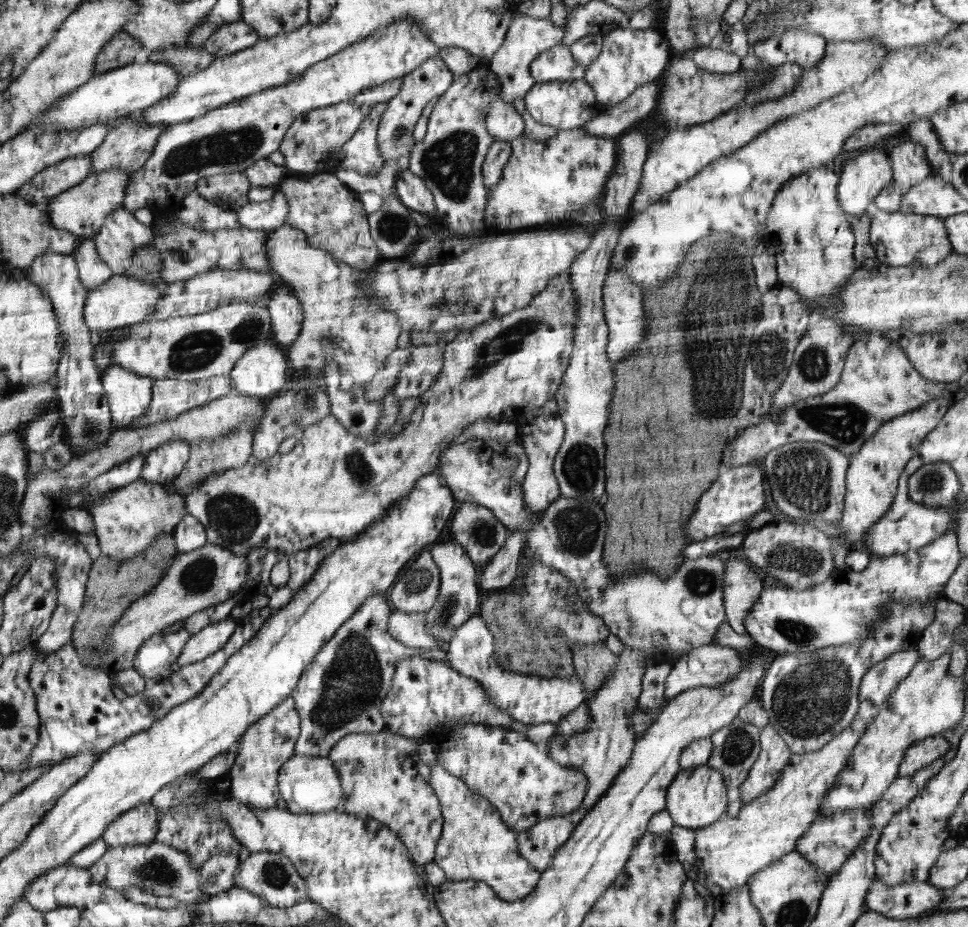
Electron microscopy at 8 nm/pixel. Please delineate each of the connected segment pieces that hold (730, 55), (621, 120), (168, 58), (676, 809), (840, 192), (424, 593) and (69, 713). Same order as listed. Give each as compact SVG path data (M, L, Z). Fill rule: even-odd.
M701 47L695 51L686 52L684 55L691 57L697 64L698 70L722 74L736 72L740 66L746 63L737 54L720 48Z
M661 79L638 87L628 99L605 108L604 112L596 113L580 129L587 133L603 137L618 137L631 126L641 123L652 115L657 105L658 90Z
M203 46L186 49L163 49L152 51L149 55L150 62L167 62L168 64L172 64L174 70L179 72L180 79L204 70L216 58Z
M707 764L691 770L681 769L668 788L665 810L673 818L673 824L692 830L702 829L717 822L724 815L728 806L726 794L728 790L726 790L725 779L719 770L710 768Z
M865 152L850 159L844 166L842 173L839 175L837 184L837 199L840 208L850 216L859 216L870 212L873 209L873 202L878 193L894 184L893 172L888 153L878 152Z
M426 549L414 559L399 575L398 582L390 588L390 602L396 611L407 613L426 613L433 608L440 595L441 569L438 568L433 555Z
M270 607L252 609L246 616L242 617L242 628L236 629L233 637L220 651L214 655L207 656L204 660L178 668L168 679L156 683L148 681L144 691L136 693L134 696L128 695L125 699L119 700L111 691L111 680L108 679L104 671L98 671L85 667L77 657L76 646L73 642L66 644L61 650L56 652L43 652L35 648L37 652L34 664L28 673L29 685L33 688L37 702L39 714L39 739L36 746L31 750L31 755L27 760L27 767L34 768L38 764L52 767L61 760L73 758L81 752L99 752L100 755L110 750L113 744L120 743L121 740L128 739L129 736L139 732L148 731L154 723L165 718L174 707L186 703L195 696L200 695L209 686L213 677L226 666L228 660L241 650L258 633L264 624L269 620L274 610Z

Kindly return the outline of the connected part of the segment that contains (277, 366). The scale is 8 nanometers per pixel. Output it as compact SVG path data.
M271 339L250 348L229 373L233 392L243 396L269 399L284 390L286 384L286 356Z

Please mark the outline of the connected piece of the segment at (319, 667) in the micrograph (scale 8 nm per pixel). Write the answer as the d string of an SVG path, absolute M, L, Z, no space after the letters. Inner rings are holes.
M384 594L369 596L305 668L292 694L301 719L301 732L293 754L328 757L334 744L346 735L388 730L381 715L381 704L392 687L394 667L399 660L420 655L447 664L446 648L420 649L396 642L389 633L390 618L390 606Z

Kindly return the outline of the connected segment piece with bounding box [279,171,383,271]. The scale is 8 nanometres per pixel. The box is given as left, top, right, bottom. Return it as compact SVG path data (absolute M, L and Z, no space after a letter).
M332 171L288 178L283 180L279 189L289 200L286 223L308 234L307 239L313 247L326 249L339 261L362 271L372 269L383 260L370 234L368 214L362 207L359 193L350 189Z

